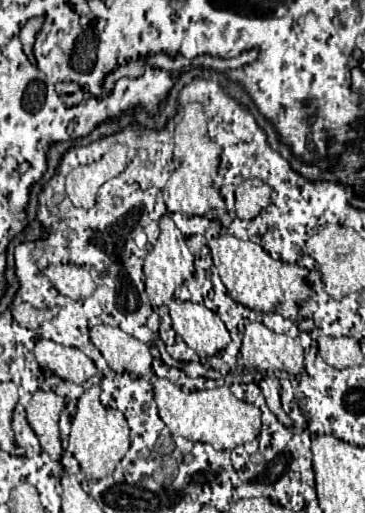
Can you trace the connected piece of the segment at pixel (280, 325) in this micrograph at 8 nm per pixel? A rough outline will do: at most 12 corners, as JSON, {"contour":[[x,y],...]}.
{"contour":[[275,311],[263,314],[262,323],[276,333],[291,324]]}

